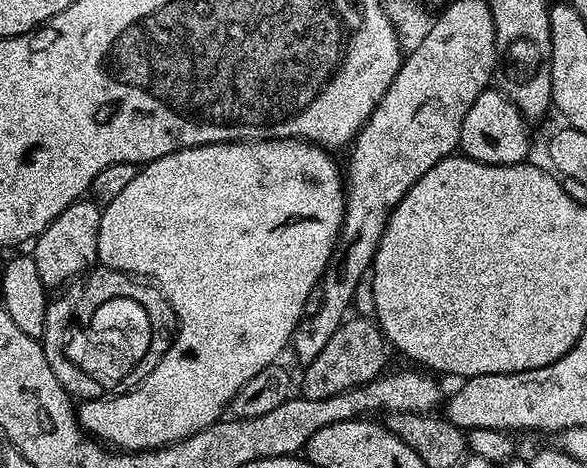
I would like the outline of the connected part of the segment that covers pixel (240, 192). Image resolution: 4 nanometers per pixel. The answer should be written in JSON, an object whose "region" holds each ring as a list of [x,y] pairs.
{"region":[[[297,138],[293,140],[232,140],[229,144],[201,144],[195,148],[185,148],[179,152],[173,152],[167,156],[161,156],[155,160],[151,160],[149,164],[139,167],[136,178],[132,178],[132,183],[126,187],[121,194],[112,201],[111,204],[102,208],[102,217],[100,218],[100,230],[98,231],[98,258],[105,267],[114,268],[117,272],[125,272],[135,278],[149,278],[160,289],[162,295],[170,300],[177,316],[177,331],[174,334],[174,341],[171,343],[170,349],[162,358],[159,365],[133,390],[123,391],[123,396],[114,396],[111,400],[107,398],[87,399],[85,403],[77,409],[78,423],[91,437],[97,438],[99,441],[105,442],[107,445],[115,444],[115,449],[124,452],[149,452],[155,448],[162,448],[165,444],[175,444],[177,440],[186,440],[192,434],[196,434],[200,430],[204,430],[208,426],[212,426],[217,420],[223,419],[224,413],[229,409],[232,398],[236,398],[236,394],[240,390],[240,386],[244,386],[244,382],[248,382],[248,378],[253,378],[255,374],[260,374],[260,370],[264,370],[264,366],[275,363],[279,359],[278,355],[282,351],[287,351],[288,345],[291,343],[296,326],[304,319],[302,311],[304,310],[304,302],[307,301],[314,287],[320,284],[324,270],[330,261],[330,255],[334,249],[334,244],[338,240],[338,232],[342,229],[342,219],[346,213],[346,190],[344,187],[344,172],[338,164],[330,156],[331,153],[325,147],[319,146],[314,142],[307,142]]]}

